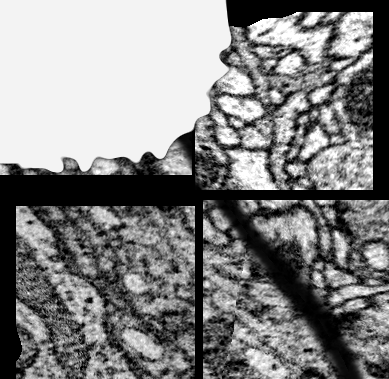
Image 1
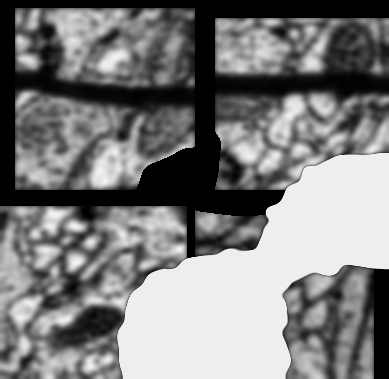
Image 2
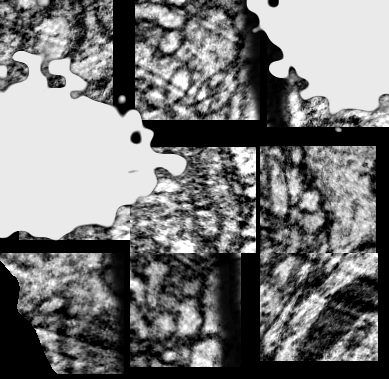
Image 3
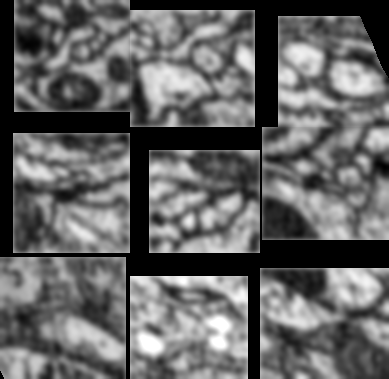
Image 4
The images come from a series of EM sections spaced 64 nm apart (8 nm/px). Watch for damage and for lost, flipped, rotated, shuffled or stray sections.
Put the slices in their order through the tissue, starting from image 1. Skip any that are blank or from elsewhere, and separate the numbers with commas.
1, 4, 3, 2

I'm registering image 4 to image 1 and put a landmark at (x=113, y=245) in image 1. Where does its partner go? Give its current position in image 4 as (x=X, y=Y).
(x=189, y=347)

